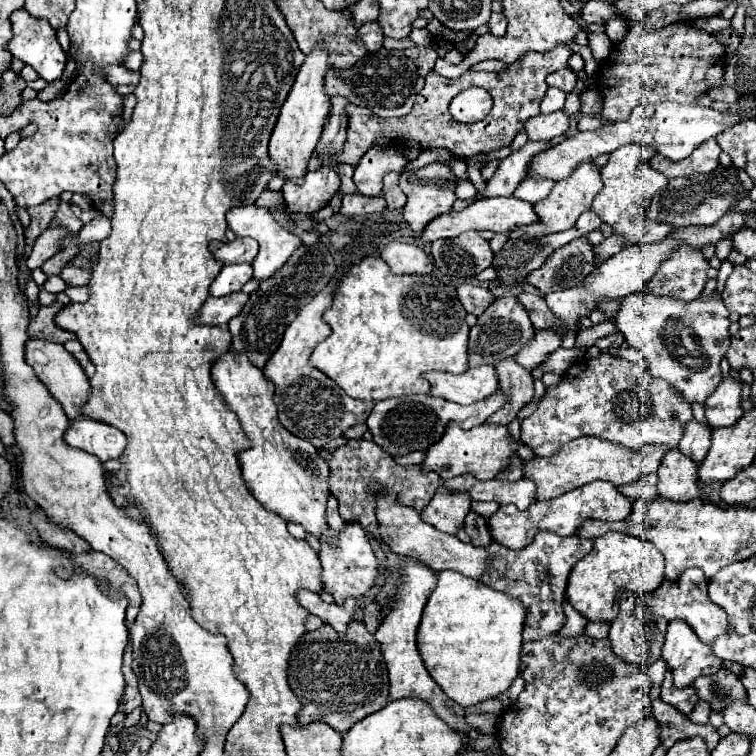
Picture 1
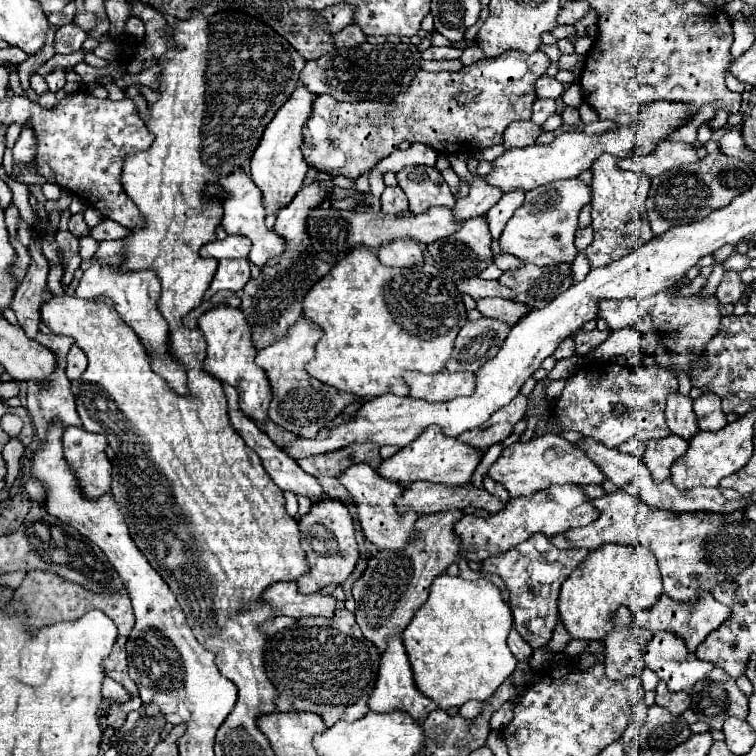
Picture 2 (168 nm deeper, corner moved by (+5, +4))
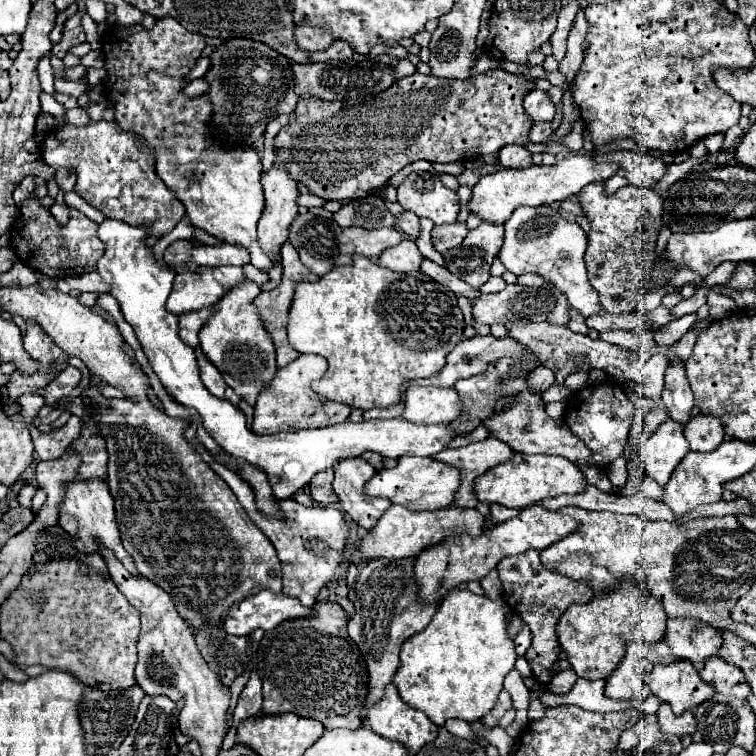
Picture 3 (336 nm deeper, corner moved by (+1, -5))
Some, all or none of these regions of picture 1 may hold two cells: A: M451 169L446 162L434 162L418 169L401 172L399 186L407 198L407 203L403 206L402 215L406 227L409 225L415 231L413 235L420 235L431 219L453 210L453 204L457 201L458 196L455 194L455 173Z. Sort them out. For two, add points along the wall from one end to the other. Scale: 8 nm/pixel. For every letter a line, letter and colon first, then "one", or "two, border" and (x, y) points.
A: one

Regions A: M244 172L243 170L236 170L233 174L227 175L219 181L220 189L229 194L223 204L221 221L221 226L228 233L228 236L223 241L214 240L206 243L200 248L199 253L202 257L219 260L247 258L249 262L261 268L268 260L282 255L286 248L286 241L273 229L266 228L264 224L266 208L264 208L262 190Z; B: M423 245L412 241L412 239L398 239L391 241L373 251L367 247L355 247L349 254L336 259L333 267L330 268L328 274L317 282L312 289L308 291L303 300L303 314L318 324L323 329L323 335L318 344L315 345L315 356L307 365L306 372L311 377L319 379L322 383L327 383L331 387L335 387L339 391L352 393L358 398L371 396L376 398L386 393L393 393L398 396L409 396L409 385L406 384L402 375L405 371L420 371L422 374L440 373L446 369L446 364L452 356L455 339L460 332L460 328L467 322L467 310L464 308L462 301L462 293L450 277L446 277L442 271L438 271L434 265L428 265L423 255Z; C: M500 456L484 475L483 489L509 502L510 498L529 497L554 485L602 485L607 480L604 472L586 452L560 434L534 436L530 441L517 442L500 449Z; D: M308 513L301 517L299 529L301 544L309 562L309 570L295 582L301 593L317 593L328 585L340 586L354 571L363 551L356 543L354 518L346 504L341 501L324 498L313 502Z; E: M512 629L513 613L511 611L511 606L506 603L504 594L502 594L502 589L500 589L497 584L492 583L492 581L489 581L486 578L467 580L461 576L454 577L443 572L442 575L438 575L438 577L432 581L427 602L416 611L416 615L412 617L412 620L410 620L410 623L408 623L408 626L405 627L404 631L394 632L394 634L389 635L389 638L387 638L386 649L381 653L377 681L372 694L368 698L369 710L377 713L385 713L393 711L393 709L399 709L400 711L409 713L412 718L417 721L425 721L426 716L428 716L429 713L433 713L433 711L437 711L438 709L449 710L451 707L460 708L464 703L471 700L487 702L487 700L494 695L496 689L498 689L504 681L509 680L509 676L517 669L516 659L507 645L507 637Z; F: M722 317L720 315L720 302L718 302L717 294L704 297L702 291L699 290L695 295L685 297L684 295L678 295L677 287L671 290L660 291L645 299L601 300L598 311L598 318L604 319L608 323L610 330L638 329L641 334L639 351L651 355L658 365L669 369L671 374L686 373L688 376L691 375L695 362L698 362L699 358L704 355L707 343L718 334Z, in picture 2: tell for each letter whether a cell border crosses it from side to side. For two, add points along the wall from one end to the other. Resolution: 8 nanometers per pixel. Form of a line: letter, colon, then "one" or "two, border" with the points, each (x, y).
A: two, border (228, 234), (243, 235), (251, 242), (247, 257)
B: two, border (376, 251), (377, 258), (387, 266), (411, 266), (425, 261)
C: two, border (486, 474), (497, 480), (507, 490), (510, 497)
D: one
E: two, border (402, 632), (403, 647), (413, 672), (415, 684), (439, 708)
F: one

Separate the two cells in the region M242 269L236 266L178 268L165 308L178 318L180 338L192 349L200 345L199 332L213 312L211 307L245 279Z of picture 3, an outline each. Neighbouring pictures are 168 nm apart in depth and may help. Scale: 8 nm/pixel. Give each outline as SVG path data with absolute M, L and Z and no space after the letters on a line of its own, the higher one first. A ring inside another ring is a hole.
M184 266L178 268L173 283L173 288L166 300L166 311L171 312L176 317L185 312L193 312L206 307L213 307L218 300L222 299L245 279L242 267L222 266L222 267L194 267Z
M206 307L193 312L185 312L178 316L179 335L182 341L192 349L200 345L199 332L212 314L211 307Z

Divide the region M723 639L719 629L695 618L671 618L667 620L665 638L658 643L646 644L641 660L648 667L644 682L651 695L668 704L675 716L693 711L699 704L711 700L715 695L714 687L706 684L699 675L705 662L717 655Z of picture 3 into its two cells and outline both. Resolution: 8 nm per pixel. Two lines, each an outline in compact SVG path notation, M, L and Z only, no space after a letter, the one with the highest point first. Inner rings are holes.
M671 618L667 620L665 638L658 643L646 644L641 660L648 669L658 664L670 664L676 660L689 660L696 670L701 671L705 662L717 655L722 647L723 639L719 629L710 626L704 621L695 618Z
M689 660L654 665L645 673L644 682L651 695L668 704L675 716L693 711L715 695L714 687L700 678Z

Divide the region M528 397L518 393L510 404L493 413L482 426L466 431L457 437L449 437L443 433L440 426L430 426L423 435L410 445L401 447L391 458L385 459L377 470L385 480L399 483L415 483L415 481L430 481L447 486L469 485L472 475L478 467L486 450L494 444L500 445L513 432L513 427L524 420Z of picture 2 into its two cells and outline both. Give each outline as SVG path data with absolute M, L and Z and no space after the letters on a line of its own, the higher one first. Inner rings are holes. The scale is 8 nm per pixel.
M518 393L510 404L493 413L482 426L466 431L457 436L460 441L468 443L471 447L486 452L494 444L500 445L513 432L513 427L520 420L524 420L528 397Z
M430 426L413 443L401 447L394 456L385 459L377 473L392 482L411 484L415 481L430 481L447 486L465 486L471 483L470 479L484 453L481 449L471 447L457 437L444 434L440 426Z

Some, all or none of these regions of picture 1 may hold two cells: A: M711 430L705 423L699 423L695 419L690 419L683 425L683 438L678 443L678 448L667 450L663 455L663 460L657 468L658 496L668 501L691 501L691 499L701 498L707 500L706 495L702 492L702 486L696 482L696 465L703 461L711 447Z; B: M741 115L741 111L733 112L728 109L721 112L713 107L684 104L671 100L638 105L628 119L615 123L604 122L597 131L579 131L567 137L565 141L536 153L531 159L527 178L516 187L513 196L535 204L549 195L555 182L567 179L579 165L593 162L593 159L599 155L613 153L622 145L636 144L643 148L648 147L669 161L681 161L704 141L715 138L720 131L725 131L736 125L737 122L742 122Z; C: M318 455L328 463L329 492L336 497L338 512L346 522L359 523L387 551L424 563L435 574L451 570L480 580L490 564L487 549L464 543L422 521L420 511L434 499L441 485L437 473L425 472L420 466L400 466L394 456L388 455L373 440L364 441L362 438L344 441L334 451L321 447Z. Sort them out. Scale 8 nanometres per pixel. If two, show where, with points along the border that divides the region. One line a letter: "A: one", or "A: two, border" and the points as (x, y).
A: two, border (677, 448), (688, 456), (698, 463)
B: two, border (527, 178), (548, 178), (554, 182)
C: two, border (419, 512), (400, 502), (392, 490), (374, 484), (371, 490), (381, 542)

